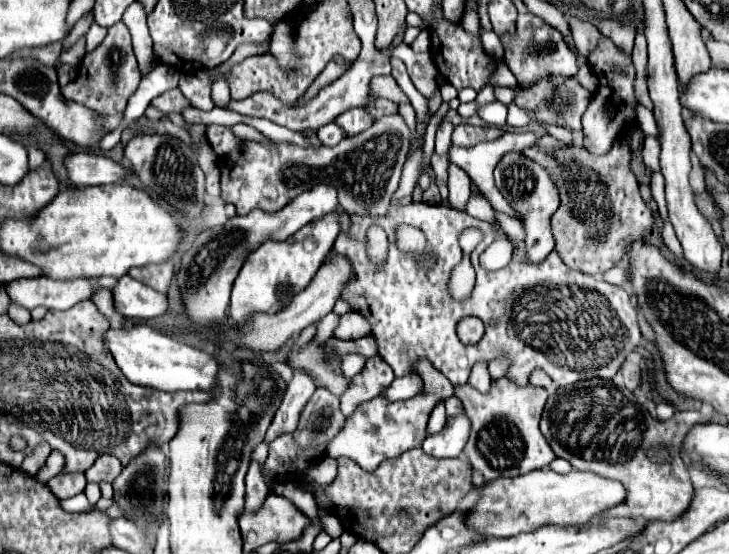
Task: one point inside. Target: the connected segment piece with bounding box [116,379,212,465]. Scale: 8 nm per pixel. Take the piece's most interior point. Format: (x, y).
(152, 413)

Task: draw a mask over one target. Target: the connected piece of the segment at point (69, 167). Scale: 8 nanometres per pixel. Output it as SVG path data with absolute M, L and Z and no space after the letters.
M72 153L62 161L72 185L106 185L120 183L130 169L98 153Z

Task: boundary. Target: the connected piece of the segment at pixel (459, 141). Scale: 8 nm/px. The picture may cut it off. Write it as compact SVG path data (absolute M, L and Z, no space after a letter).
M458 125L452 133L452 143L460 147L474 147L480 141L490 139L488 127L474 127L474 125Z

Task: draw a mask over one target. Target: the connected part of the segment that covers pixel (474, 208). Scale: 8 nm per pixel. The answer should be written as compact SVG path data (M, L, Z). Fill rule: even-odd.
M474 189L470 191L470 199L468 199L468 203L466 203L466 209L464 209L464 211L466 211L468 215L478 217L478 219L488 219L488 221L494 221L490 203L488 203L482 195L478 195Z

